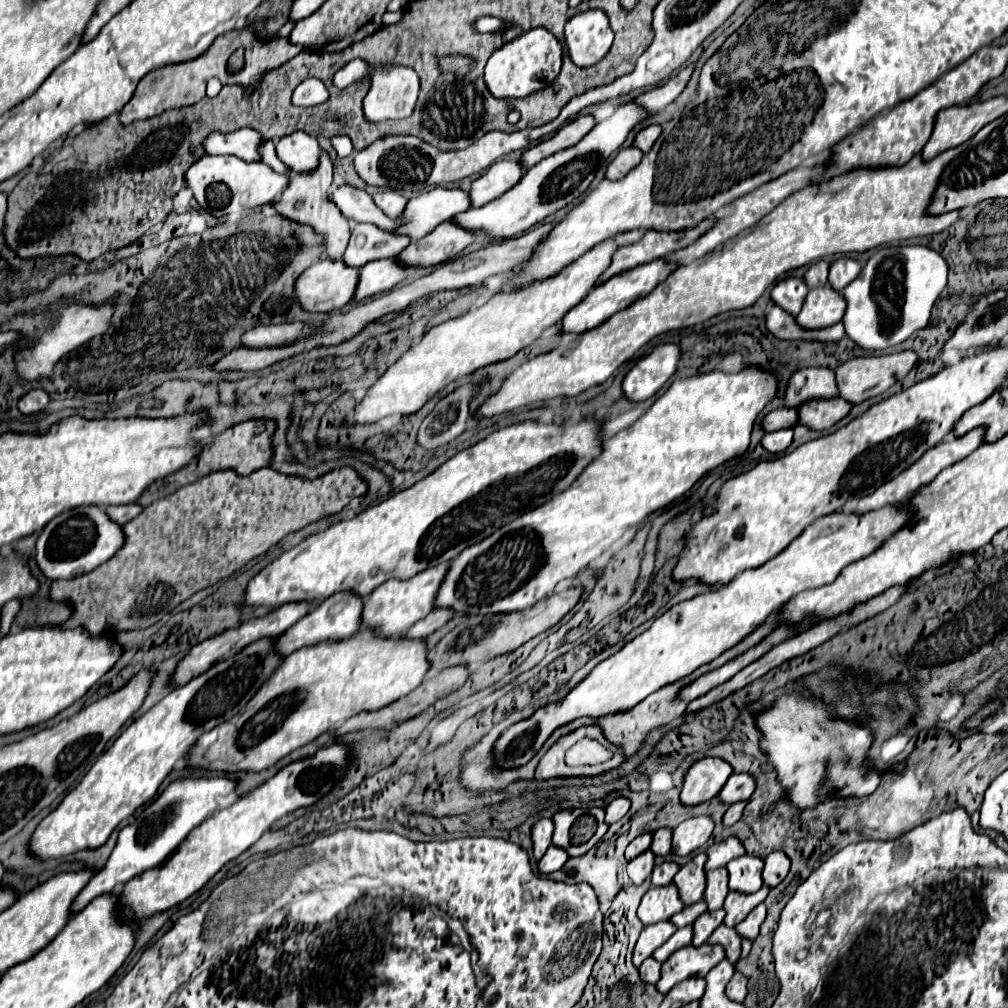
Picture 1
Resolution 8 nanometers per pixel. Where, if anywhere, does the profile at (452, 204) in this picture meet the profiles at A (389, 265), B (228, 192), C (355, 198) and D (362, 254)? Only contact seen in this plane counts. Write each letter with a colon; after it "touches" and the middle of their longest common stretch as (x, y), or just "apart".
A: apart
B: apart
C: touches (403, 225)
D: touches (405, 234)

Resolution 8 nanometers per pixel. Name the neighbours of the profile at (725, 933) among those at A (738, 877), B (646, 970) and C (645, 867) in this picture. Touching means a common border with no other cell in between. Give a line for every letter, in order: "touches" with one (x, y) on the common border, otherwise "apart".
A: apart
B: apart
C: apart

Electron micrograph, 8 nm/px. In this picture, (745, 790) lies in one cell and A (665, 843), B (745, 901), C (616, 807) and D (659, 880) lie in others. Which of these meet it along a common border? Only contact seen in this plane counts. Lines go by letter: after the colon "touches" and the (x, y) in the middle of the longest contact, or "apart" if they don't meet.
A: apart
B: apart
C: apart
D: apart

